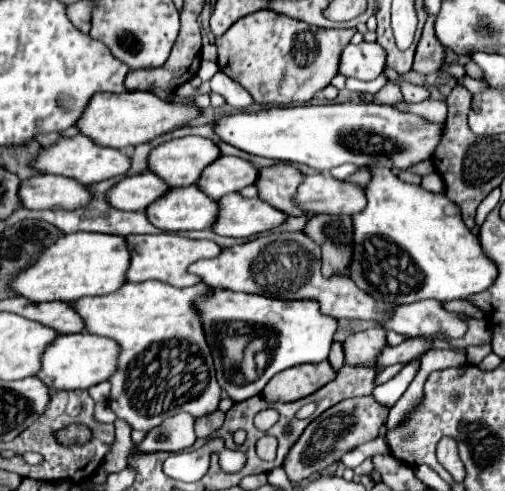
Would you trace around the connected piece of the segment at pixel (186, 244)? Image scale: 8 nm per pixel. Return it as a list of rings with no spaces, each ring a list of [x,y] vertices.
[[[148,234],[148,236],[128,236],[132,262],[128,272],[128,282],[146,282],[146,280],[160,280],[176,288],[186,288],[198,284],[202,278],[192,276],[188,266],[202,258],[216,258],[222,248],[210,240],[190,240],[178,234]]]

